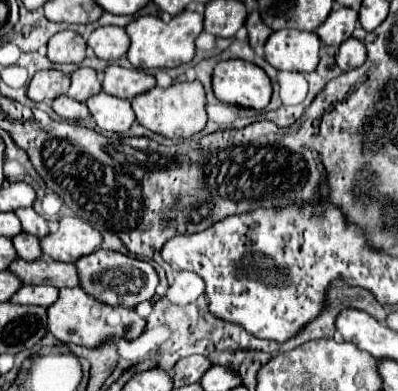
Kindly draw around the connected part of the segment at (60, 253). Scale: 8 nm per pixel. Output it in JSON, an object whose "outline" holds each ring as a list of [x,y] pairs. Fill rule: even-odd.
{"outline":[[[61,217],[59,229],[39,239],[43,257],[75,263],[75,259],[95,251],[101,245],[101,233],[79,217]]]}

